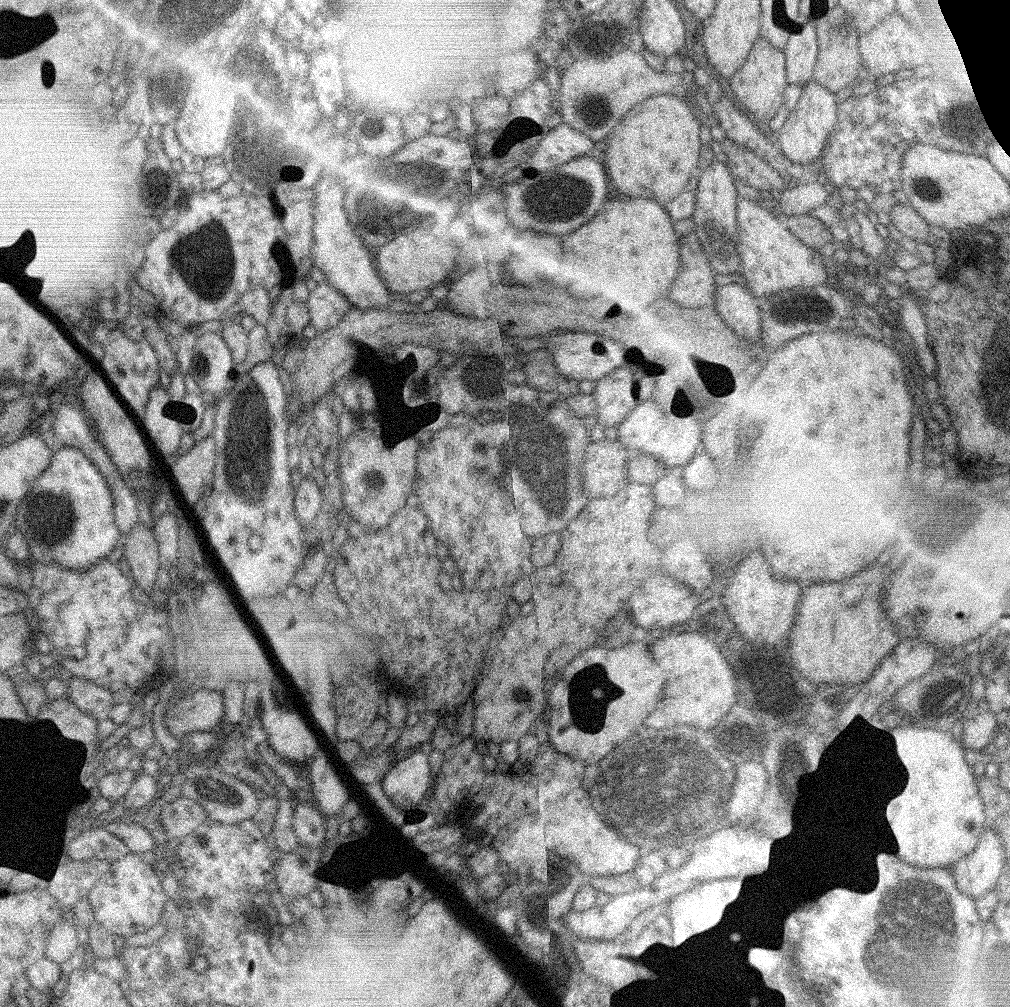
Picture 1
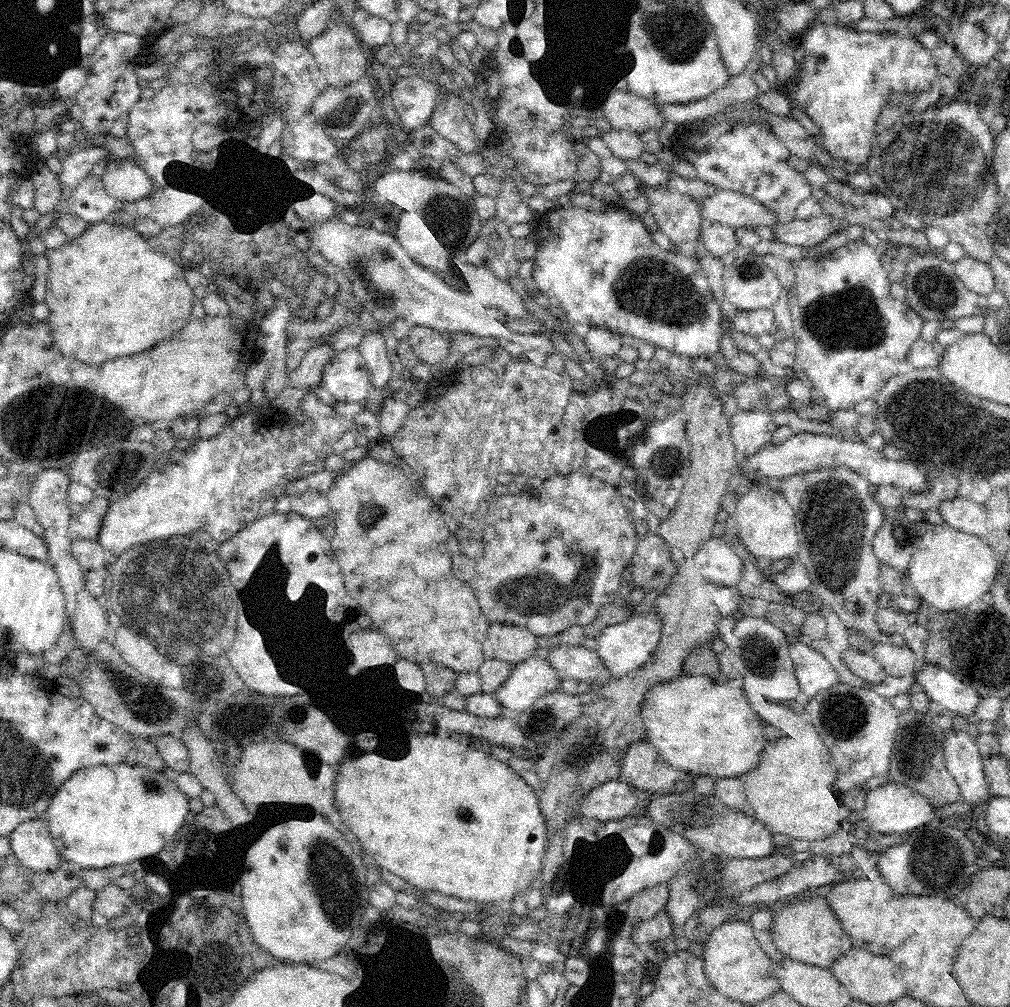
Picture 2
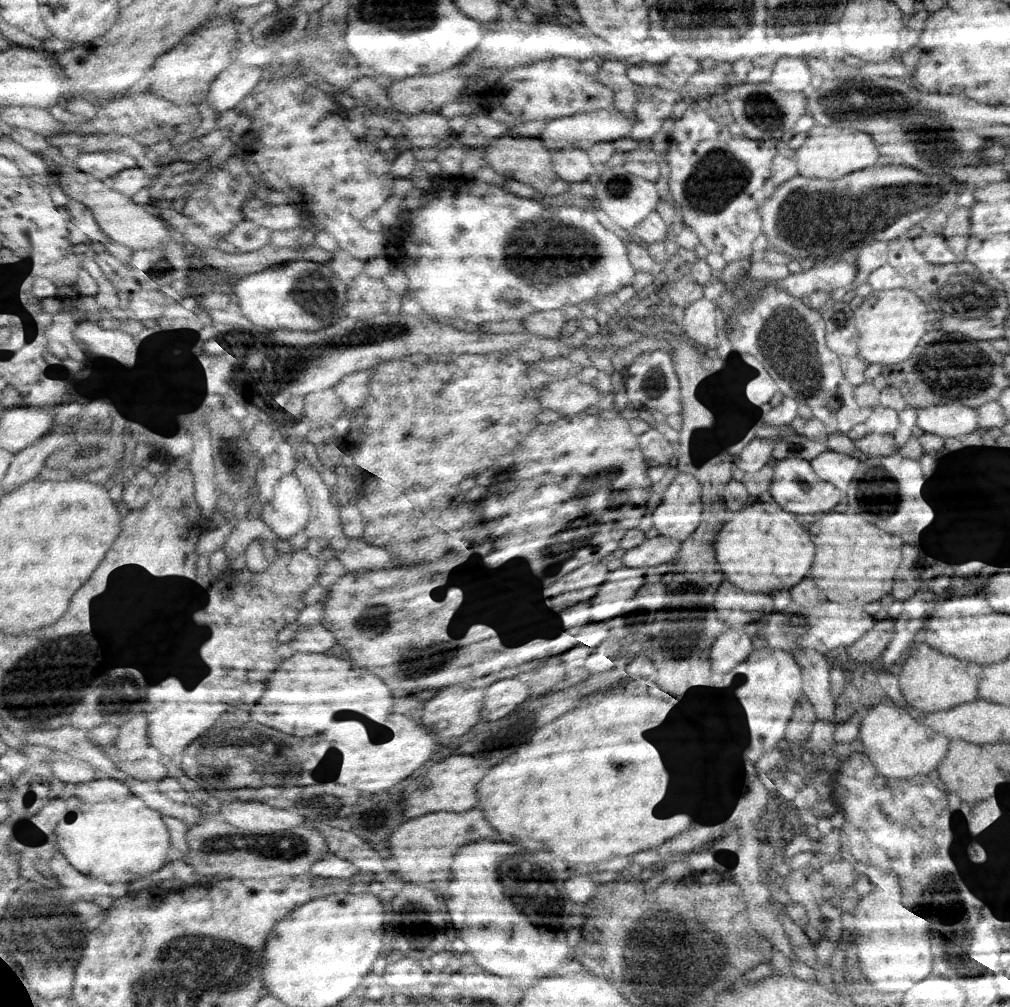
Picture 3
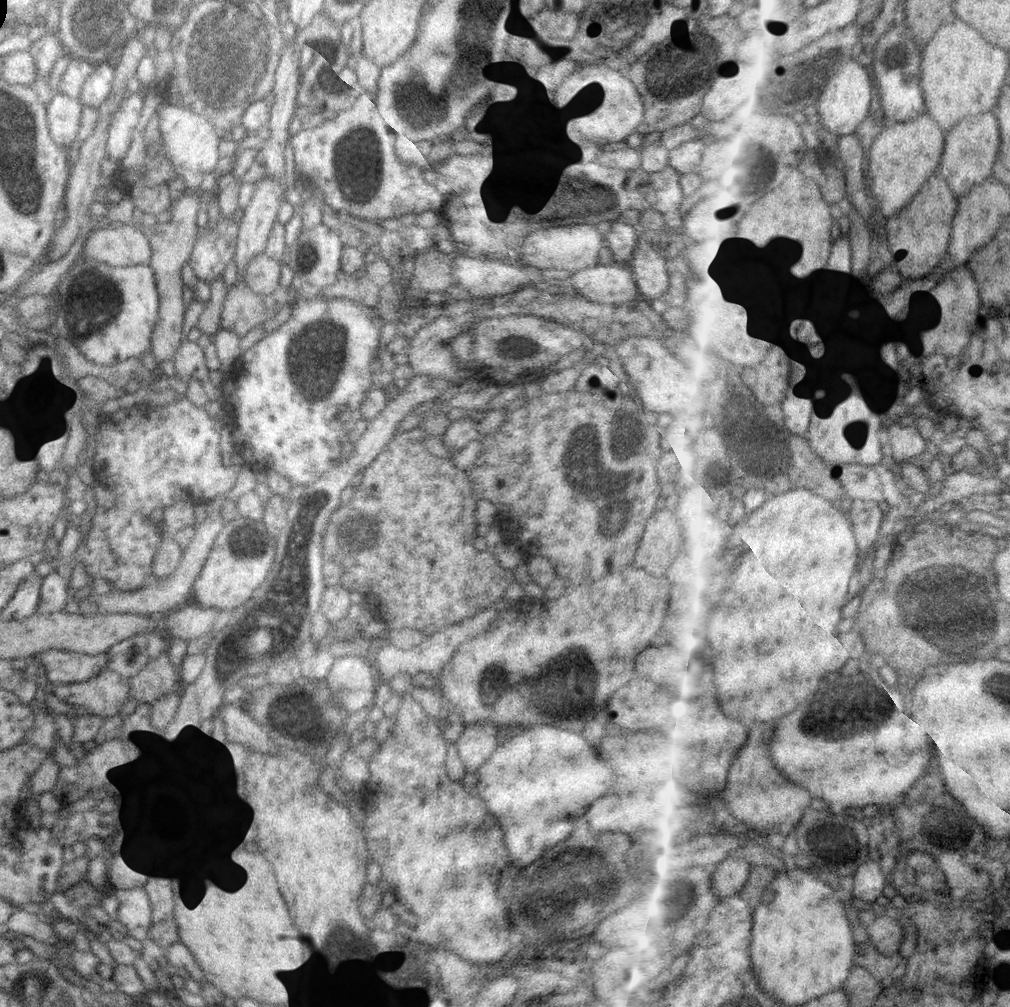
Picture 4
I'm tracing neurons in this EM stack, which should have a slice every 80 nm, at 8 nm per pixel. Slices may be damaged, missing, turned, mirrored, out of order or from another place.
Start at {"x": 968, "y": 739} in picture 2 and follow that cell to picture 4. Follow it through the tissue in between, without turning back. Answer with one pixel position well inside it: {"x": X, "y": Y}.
{"x": 841, "y": 9}

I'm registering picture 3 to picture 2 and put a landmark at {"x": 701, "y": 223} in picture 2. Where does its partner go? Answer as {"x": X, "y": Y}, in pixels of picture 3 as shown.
{"x": 549, "y": 164}

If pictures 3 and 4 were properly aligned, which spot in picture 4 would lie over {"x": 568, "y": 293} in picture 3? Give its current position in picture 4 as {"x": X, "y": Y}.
{"x": 355, "y": 372}

